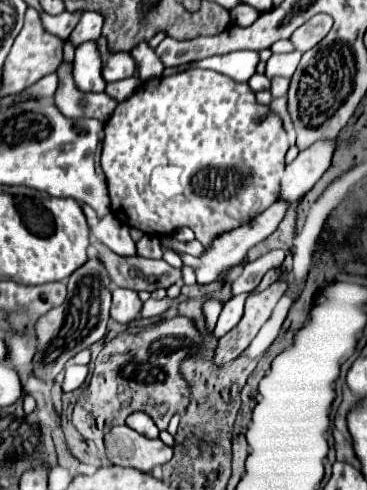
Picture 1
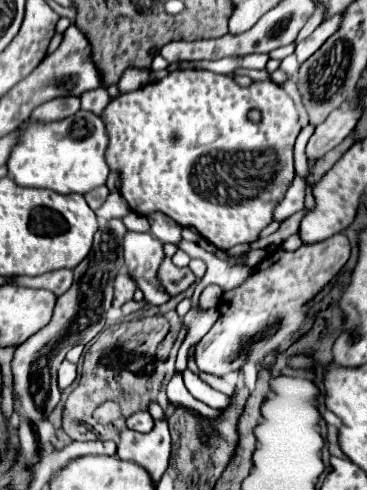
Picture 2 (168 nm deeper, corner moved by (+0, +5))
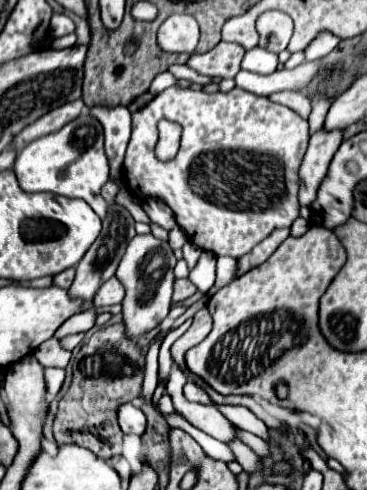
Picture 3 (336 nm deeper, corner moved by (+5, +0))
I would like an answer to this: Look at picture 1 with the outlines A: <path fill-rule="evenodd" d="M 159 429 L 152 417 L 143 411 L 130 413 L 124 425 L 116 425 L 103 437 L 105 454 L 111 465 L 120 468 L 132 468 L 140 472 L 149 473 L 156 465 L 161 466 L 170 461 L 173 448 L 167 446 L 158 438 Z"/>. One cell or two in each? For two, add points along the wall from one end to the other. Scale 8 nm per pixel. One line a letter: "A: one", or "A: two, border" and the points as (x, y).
A: two, border (124, 424), (127, 424), (143, 436), (157, 438)

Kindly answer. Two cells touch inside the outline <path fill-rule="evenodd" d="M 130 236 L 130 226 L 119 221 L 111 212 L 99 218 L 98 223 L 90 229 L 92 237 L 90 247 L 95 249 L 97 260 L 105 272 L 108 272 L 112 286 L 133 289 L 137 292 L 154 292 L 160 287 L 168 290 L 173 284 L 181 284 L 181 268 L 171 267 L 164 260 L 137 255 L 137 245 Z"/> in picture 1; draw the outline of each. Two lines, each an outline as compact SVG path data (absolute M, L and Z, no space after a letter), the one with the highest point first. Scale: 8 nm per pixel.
M111 212L99 218L98 223L90 229L92 239L121 256L137 255L137 245L130 236L130 226L119 221Z
M91 239L90 247L95 249L96 258L114 287L154 292L181 284L181 268L171 267L164 260L117 255L95 239Z

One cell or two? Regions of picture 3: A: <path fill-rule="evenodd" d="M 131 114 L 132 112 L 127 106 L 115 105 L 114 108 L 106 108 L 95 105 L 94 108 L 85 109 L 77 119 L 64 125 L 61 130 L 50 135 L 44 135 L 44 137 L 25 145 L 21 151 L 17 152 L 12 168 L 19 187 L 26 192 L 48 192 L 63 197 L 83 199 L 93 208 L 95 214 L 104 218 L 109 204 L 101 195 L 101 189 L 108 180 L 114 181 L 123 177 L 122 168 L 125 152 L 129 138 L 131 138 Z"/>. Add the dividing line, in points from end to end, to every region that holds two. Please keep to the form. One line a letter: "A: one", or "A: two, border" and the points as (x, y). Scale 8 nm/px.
A: two, border (87, 109), (87, 113), (102, 127), (103, 147), (109, 167), (109, 179)

